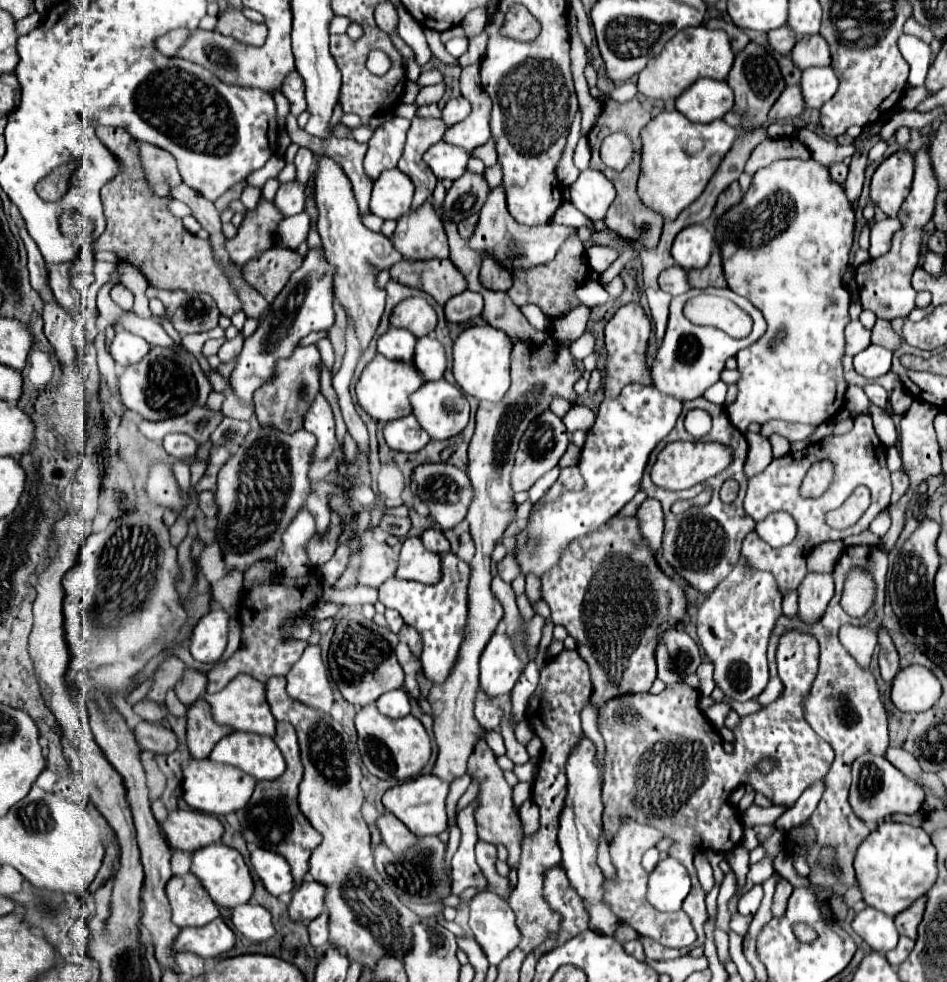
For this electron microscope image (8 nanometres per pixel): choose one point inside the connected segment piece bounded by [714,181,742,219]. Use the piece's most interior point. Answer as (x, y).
(728, 197)

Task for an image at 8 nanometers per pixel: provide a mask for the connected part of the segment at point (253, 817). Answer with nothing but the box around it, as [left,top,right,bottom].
[236,723,322,883]

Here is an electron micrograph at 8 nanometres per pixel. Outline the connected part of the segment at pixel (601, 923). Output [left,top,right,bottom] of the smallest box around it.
[558,735,620,937]

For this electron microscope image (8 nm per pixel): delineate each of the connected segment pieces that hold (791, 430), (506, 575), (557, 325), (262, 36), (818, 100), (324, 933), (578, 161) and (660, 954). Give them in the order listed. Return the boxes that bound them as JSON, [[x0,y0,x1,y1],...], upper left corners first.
[[762,421,816,443],[498,543,518,583],[552,303,590,341],[216,7,266,45],[800,67,838,109],[308,911,328,947],[573,137,590,171],[640,937,692,959]]

